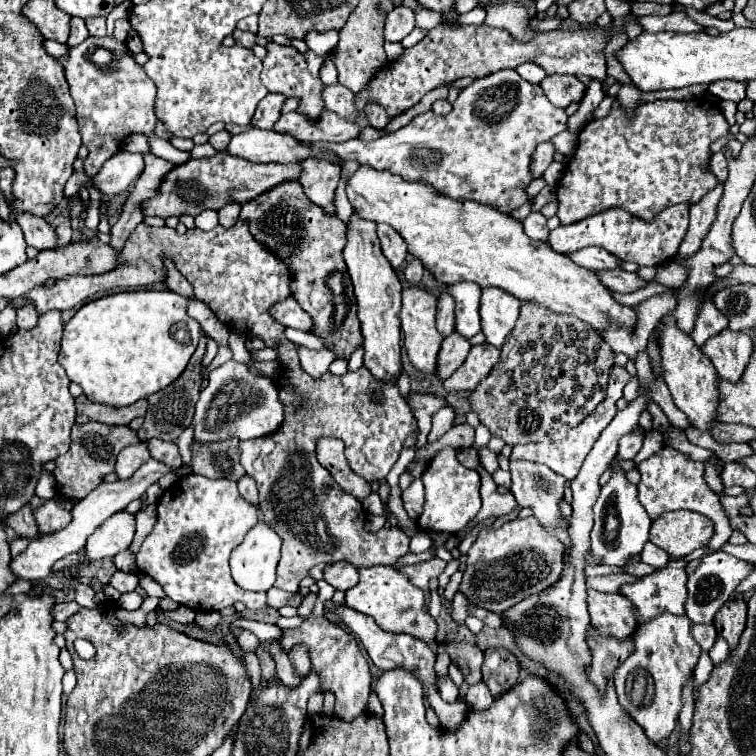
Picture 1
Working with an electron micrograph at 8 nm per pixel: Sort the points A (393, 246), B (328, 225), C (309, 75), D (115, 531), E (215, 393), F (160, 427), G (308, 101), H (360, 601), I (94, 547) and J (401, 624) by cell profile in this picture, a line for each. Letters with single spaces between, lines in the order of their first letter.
A
B
C G
D I
E
F
H J

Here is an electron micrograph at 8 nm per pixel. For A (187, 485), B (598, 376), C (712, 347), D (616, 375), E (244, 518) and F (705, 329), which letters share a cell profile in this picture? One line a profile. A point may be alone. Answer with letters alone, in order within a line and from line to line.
A E
B
C
D
F

